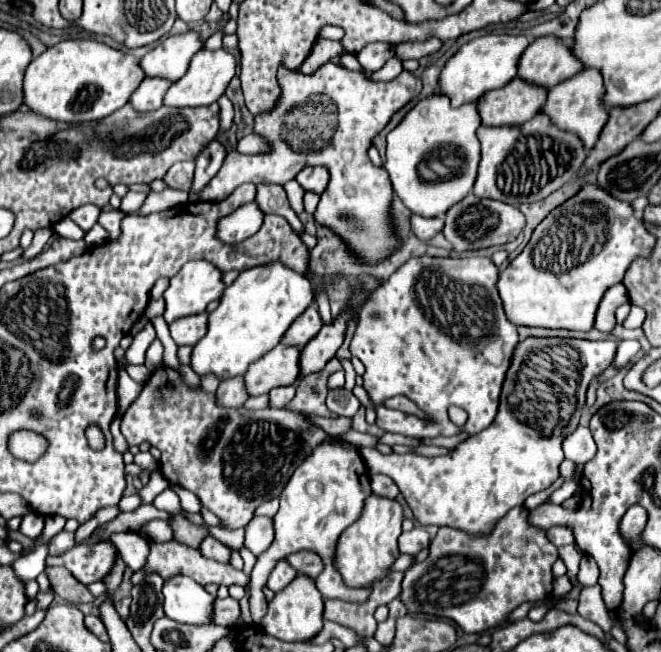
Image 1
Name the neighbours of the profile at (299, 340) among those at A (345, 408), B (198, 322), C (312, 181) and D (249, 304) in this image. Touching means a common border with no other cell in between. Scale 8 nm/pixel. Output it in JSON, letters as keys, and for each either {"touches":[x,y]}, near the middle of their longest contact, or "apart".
{"A":"apart","B":"apart","C":"apart","D":{"touches":[294,321]}}

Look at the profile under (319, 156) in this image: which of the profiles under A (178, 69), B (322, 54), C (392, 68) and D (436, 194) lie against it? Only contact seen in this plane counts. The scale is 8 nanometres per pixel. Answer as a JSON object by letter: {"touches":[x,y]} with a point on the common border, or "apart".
{"A":"apart","B":{"touches":[316,71]},"C":{"touches":[382,81]},"D":{"touches":[389,179]}}

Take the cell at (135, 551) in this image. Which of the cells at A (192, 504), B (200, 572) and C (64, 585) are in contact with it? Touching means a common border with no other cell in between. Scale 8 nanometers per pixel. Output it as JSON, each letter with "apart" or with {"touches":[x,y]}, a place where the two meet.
{"A":"apart","B":{"touches":[148,553]},"C":"apart"}

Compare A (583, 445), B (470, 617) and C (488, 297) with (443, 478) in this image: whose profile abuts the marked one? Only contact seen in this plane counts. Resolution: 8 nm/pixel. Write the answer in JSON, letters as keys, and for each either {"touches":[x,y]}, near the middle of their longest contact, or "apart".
{"A":{"touches":[563,440]},"B":{"touches":[481,534]},"C":{"touches":[500,391]}}

